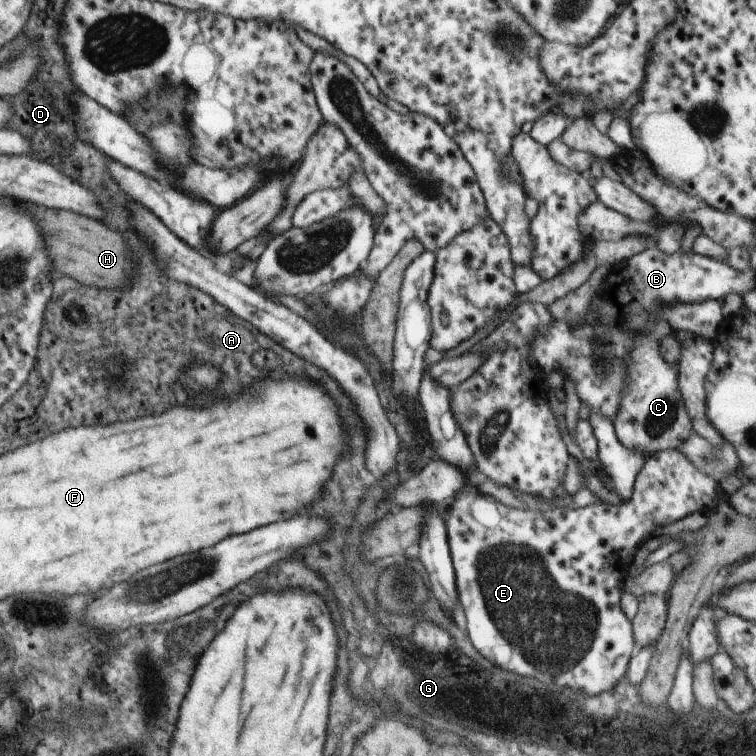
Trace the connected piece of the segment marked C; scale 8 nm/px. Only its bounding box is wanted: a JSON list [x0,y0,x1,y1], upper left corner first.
[612,320,692,456]

